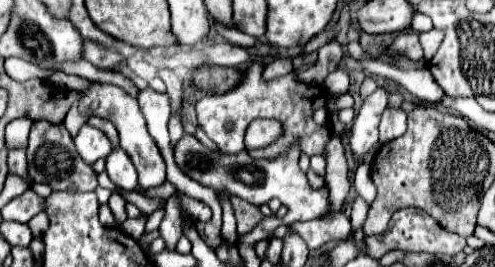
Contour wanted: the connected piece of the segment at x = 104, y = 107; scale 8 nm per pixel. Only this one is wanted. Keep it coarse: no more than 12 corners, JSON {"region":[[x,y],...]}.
{"region":[[93,84],[69,110],[71,138],[91,116],[111,120],[139,186],[165,184],[165,162],[135,98]]}

